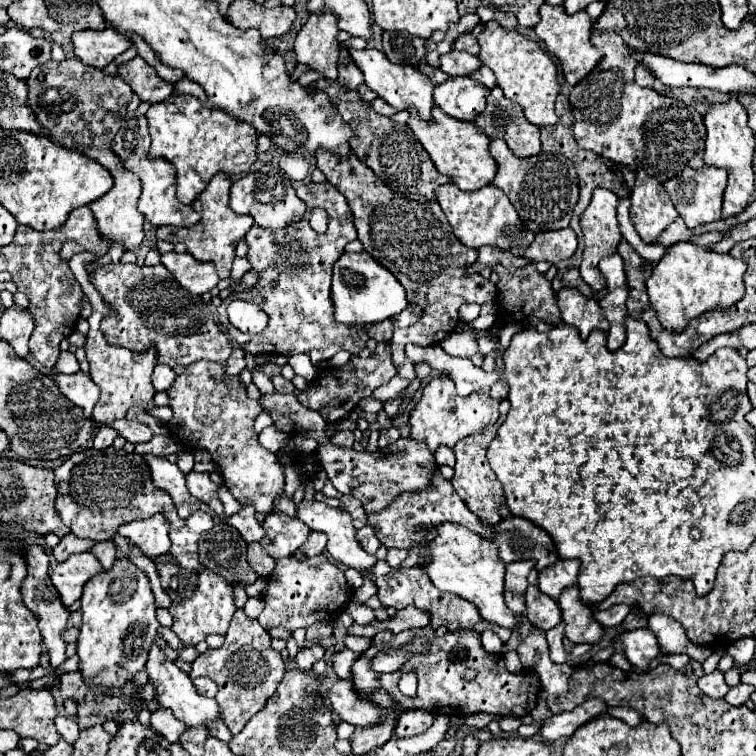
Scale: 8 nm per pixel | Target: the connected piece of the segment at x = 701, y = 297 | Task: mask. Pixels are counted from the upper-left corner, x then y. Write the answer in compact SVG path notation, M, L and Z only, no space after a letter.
M675 243L667 247L667 253L661 257L651 277L647 279L647 293L663 325L677 331L705 311L731 307L731 303L737 303L745 289L745 269L747 263L737 261L729 253L715 253L709 247L699 247L695 243Z

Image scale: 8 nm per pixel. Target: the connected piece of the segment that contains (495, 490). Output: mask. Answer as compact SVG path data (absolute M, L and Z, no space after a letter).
M503 399L501 405L499 405L499 419L495 425L491 427L485 427L483 431L479 431L477 435L469 435L465 439L461 439L453 451L455 451L455 457L457 457L457 463L455 463L455 475L451 479L457 495L467 503L469 509L475 511L475 515L479 515L481 519L485 519L485 523L499 523L501 521L501 515L499 515L499 507L505 503L505 491L503 491L503 485L497 481L497 475L493 473L485 453L487 453L487 447L489 443L493 441L493 437L497 435L497 429L499 425L503 423L503 419L507 417L507 411L509 411L509 401Z

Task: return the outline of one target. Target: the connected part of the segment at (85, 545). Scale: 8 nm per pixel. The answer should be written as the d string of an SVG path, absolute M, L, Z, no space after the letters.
M69 533L69 535L65 535L65 537L61 539L61 543L53 549L53 557L55 557L57 561L65 561L65 559L69 559L69 555L89 551L91 547L93 547L93 541L89 541L89 539L79 539L79 537L75 537L73 533Z

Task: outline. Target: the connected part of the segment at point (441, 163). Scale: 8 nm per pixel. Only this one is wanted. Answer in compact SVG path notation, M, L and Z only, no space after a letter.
M433 105L429 121L423 121L413 109L409 109L409 113L409 129L425 147L435 167L441 173L449 175L459 189L477 191L493 181L497 167L493 157L489 155L489 137L485 137L485 133L479 131L479 127L475 127L473 123L461 123L459 119L449 119L449 115L437 109L437 105Z

